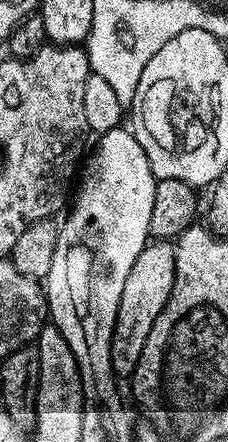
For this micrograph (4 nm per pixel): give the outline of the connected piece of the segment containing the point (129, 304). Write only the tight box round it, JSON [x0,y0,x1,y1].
[110,240,175,377]

